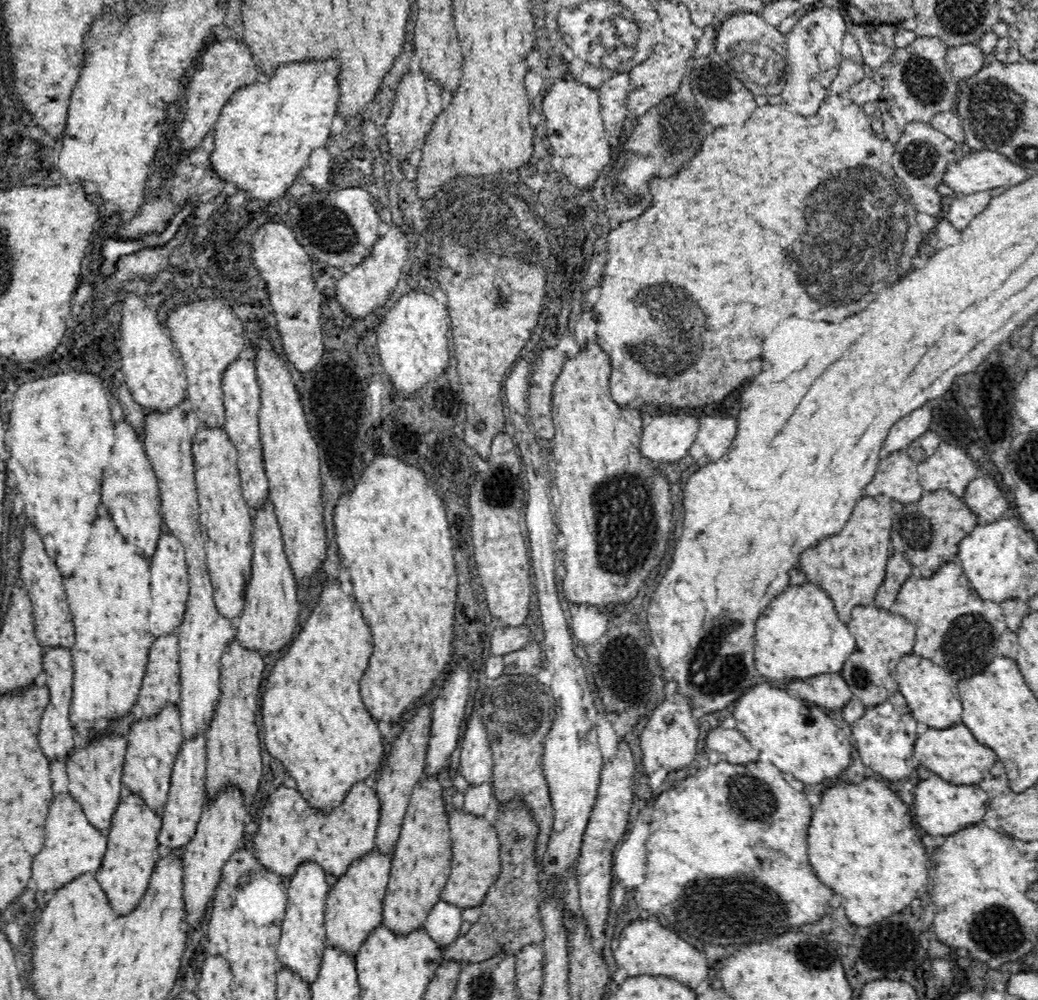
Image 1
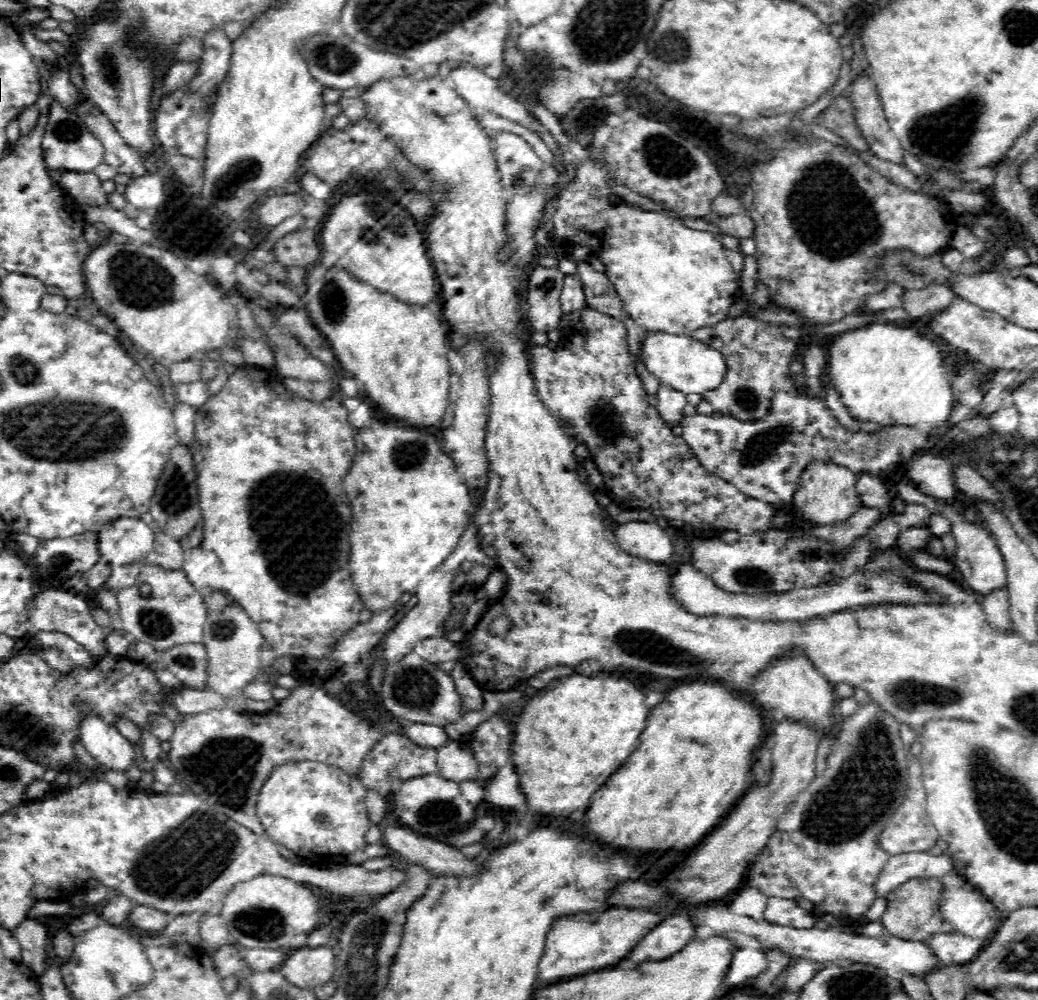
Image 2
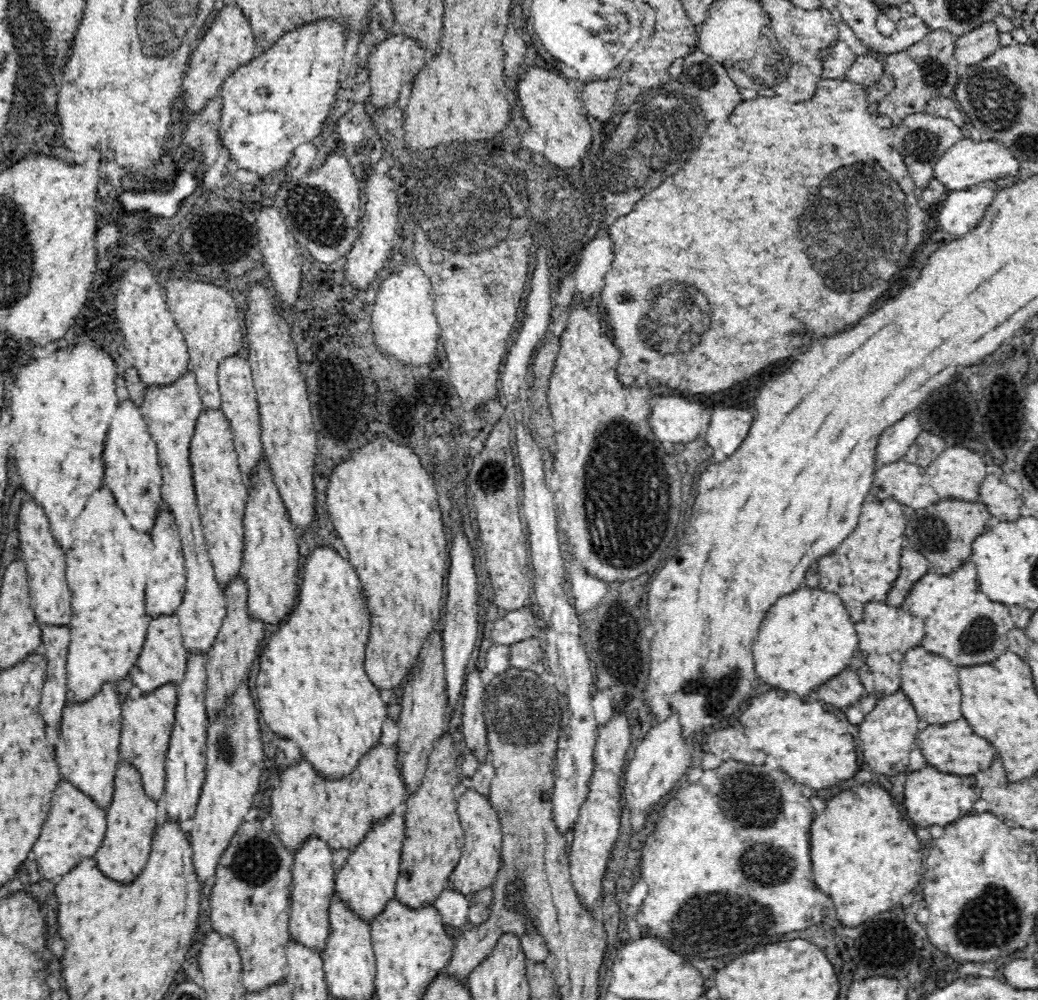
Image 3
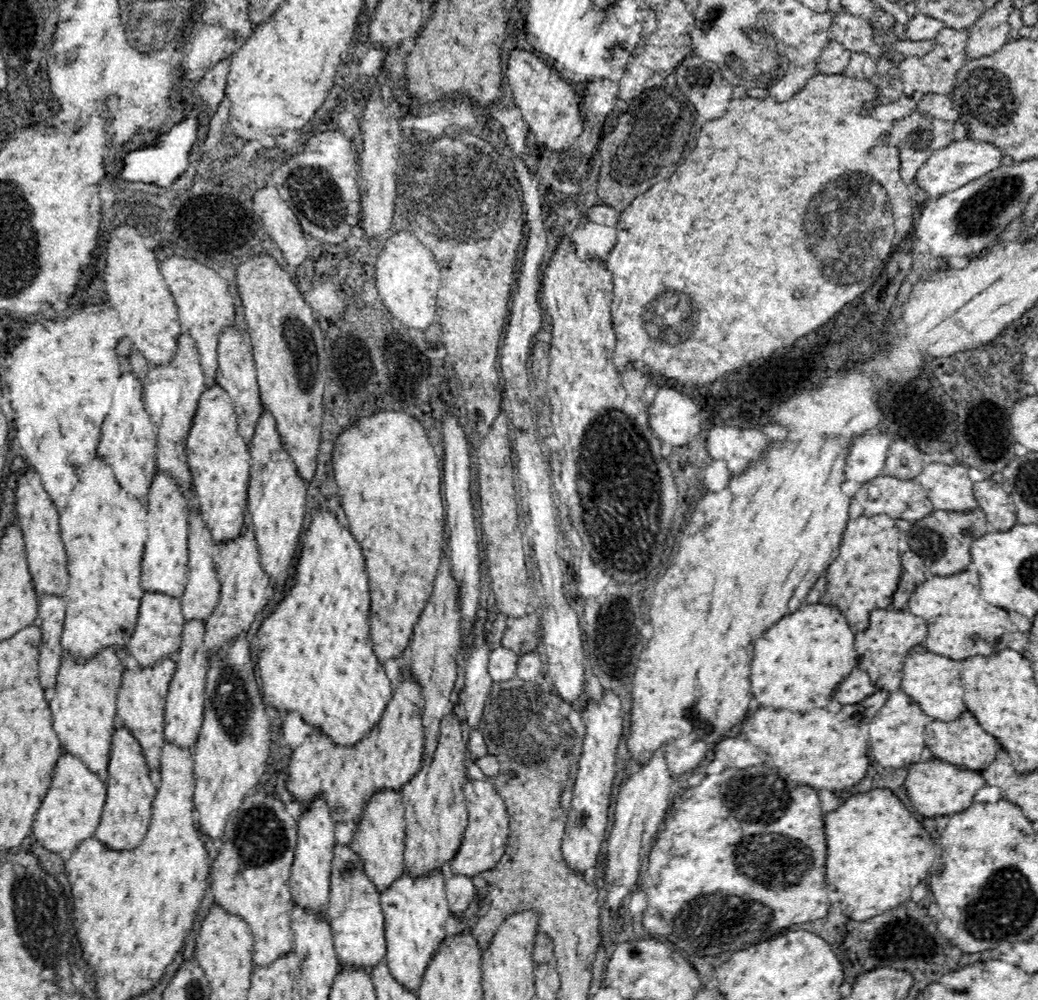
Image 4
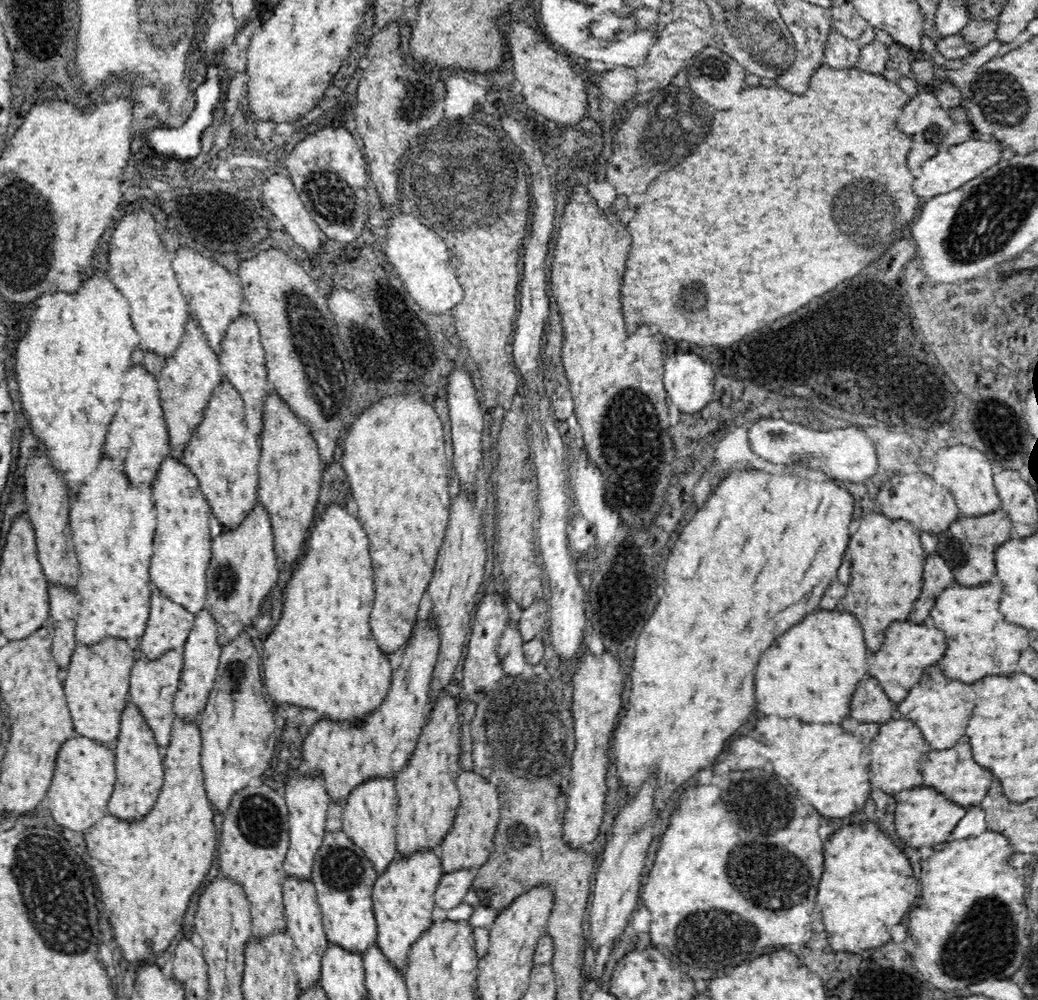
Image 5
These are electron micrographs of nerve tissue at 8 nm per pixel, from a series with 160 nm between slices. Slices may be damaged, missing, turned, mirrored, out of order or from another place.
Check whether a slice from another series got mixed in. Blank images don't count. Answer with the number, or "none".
2

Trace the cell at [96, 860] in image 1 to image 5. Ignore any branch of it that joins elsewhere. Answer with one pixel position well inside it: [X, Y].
[82, 788]

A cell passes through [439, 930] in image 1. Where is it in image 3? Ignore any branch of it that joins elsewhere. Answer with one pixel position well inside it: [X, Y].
[453, 906]

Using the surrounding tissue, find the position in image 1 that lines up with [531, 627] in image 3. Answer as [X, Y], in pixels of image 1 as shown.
[532, 635]

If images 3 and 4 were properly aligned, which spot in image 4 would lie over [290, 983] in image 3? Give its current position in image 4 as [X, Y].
[296, 979]

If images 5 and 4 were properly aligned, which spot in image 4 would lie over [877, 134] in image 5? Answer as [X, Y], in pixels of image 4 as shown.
[864, 135]

